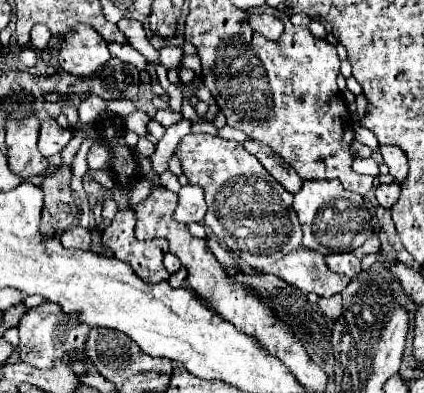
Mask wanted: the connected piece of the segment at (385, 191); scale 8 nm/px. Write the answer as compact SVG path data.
M382 183L376 187L376 199L384 209L390 209L394 201L400 197L400 185L398 183Z

